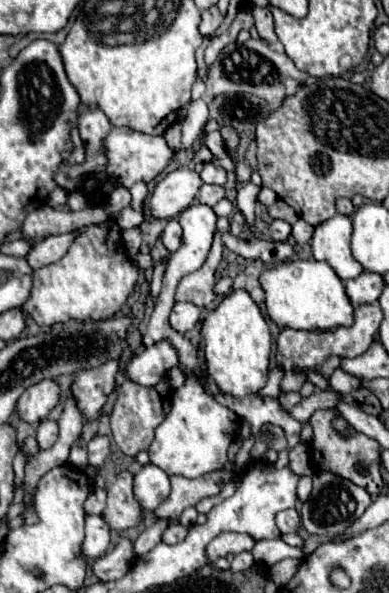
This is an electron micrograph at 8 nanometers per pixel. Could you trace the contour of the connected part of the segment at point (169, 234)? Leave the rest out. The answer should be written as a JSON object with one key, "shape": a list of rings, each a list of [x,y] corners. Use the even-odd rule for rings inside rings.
{"shape":[[[169,219],[169,221],[167,221],[167,227],[165,227],[161,239],[163,239],[163,245],[165,245],[171,253],[177,251],[177,247],[181,247],[181,225],[177,223],[177,219]]]}

